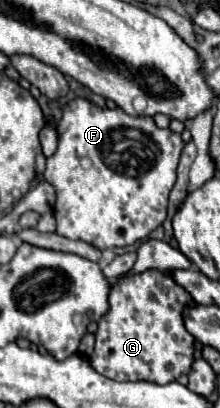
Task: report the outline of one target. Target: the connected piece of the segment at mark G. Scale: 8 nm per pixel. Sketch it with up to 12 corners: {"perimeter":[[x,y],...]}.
{"perimeter":[[150,268],[112,284],[88,362],[174,382],[194,362],[192,296]]}

